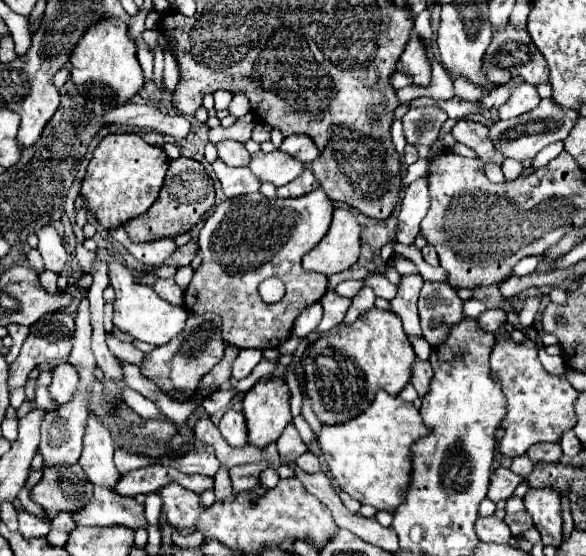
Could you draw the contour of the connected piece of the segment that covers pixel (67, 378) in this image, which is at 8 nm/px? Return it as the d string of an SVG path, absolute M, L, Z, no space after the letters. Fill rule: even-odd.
M69 362L53 368L53 382L49 386L49 392L55 402L59 402L61 406L71 402L77 392L77 386L79 386L79 374Z

